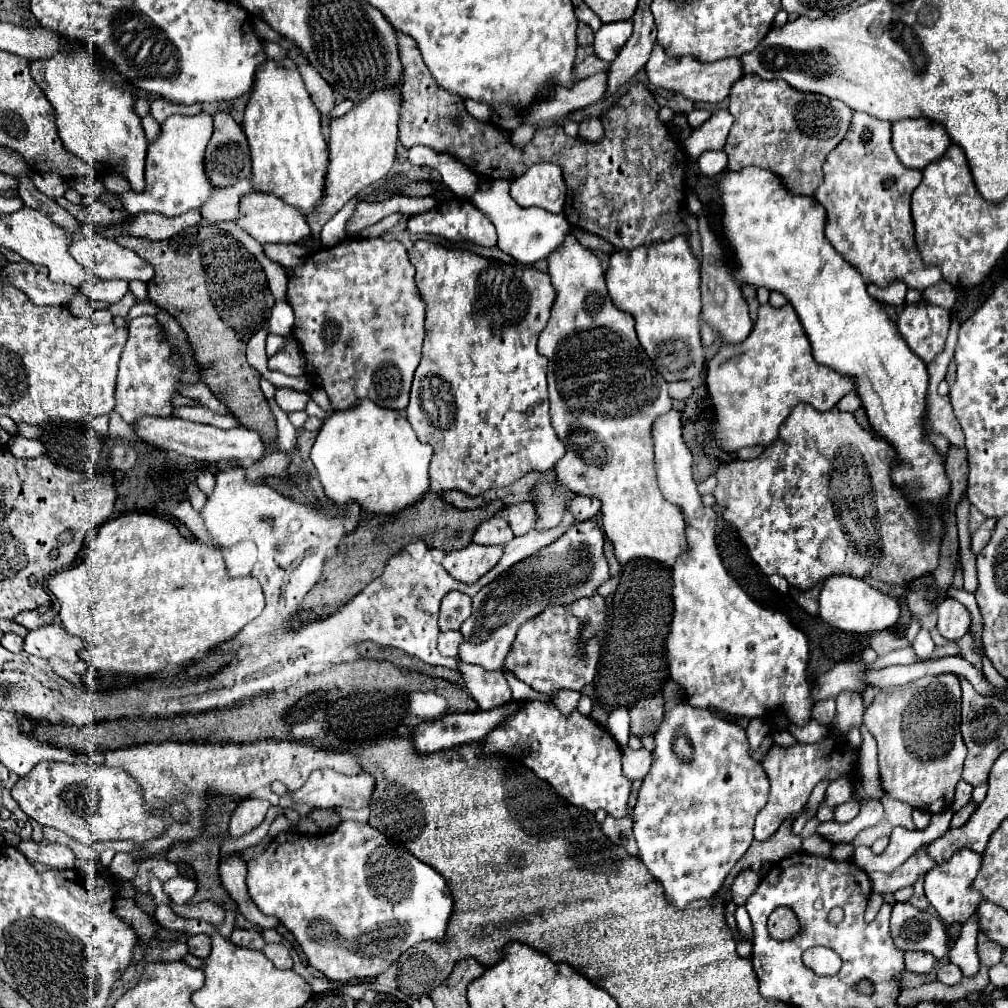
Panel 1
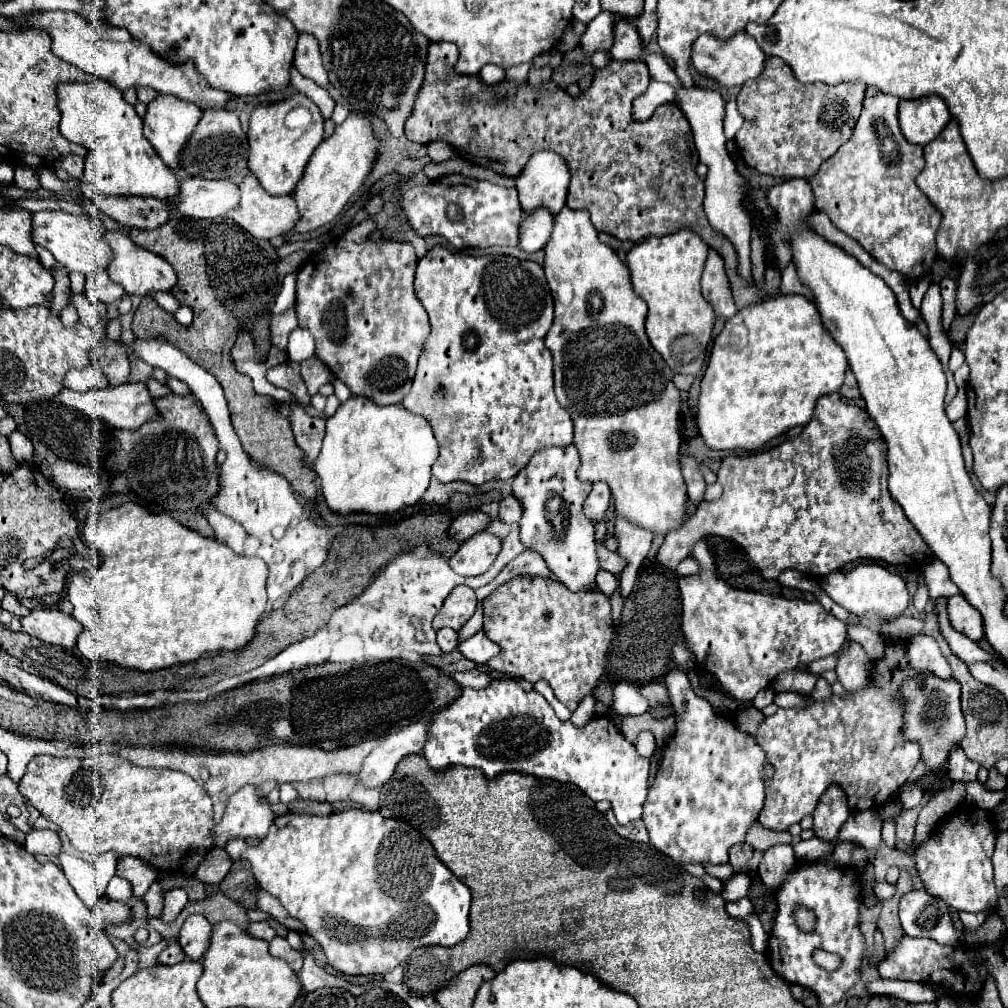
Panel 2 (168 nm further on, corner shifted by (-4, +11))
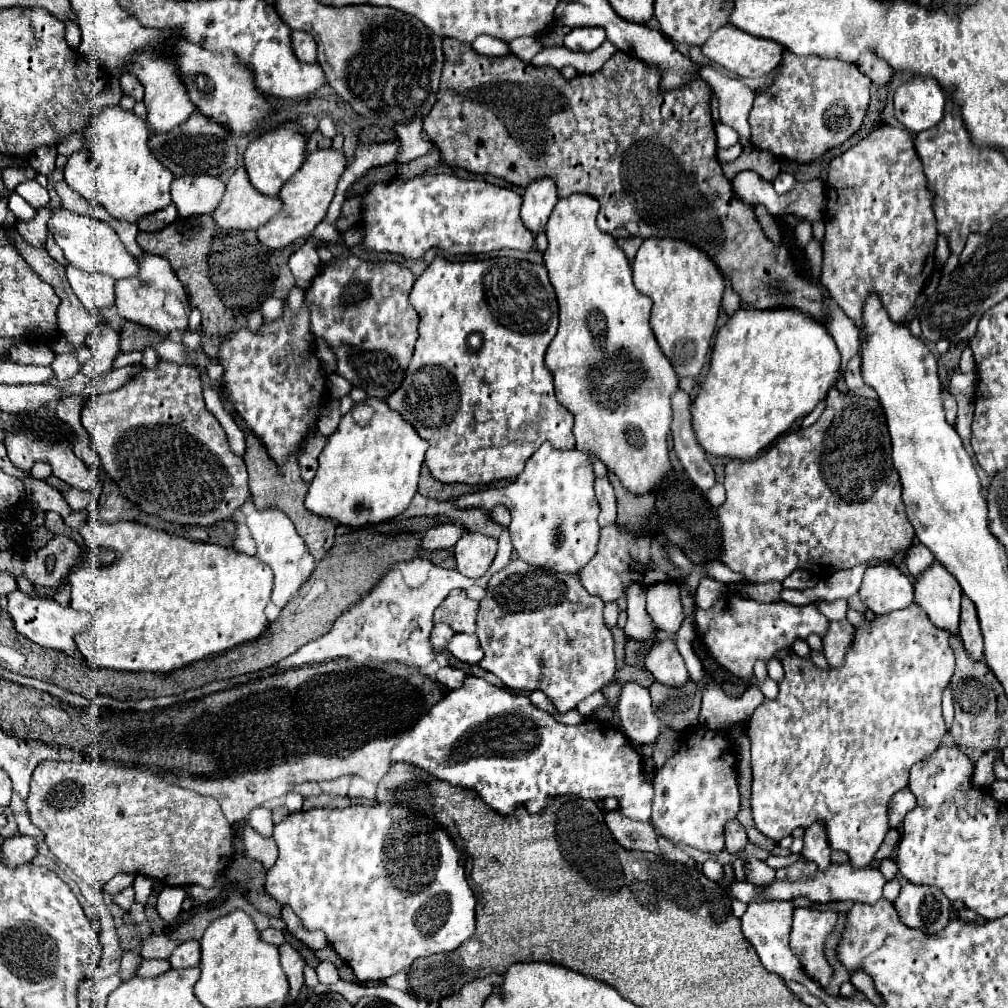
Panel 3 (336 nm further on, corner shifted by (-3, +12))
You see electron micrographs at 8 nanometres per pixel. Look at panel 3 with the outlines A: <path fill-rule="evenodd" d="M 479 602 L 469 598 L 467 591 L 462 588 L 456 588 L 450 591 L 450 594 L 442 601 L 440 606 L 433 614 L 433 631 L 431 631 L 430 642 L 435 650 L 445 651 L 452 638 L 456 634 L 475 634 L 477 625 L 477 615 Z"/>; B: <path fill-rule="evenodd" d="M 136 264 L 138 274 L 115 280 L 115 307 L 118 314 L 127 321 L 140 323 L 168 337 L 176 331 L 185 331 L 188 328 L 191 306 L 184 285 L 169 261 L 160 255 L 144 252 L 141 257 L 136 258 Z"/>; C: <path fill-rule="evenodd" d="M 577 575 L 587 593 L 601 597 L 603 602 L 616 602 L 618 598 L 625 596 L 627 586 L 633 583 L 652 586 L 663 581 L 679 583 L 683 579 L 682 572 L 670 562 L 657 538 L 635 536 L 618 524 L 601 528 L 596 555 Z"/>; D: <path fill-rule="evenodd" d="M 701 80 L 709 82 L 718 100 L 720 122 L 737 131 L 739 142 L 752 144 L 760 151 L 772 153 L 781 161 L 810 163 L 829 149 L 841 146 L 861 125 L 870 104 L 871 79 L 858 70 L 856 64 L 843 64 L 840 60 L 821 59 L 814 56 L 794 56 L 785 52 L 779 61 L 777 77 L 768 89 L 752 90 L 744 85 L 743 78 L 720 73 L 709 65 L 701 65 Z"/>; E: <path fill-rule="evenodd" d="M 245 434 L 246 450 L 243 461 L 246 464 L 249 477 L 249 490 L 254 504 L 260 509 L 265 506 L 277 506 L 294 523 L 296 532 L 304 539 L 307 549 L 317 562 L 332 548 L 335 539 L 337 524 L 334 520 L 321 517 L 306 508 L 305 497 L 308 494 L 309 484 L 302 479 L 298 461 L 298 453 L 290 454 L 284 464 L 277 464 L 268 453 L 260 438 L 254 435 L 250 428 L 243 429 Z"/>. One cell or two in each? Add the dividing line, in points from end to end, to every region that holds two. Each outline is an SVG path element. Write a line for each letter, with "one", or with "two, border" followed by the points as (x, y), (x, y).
A: two, border (434, 625), (439, 623), (447, 624), (456, 633)
B: one
C: one
D: two, border (755, 91), (752, 106), (747, 117), (750, 131), (748, 142)
E: one

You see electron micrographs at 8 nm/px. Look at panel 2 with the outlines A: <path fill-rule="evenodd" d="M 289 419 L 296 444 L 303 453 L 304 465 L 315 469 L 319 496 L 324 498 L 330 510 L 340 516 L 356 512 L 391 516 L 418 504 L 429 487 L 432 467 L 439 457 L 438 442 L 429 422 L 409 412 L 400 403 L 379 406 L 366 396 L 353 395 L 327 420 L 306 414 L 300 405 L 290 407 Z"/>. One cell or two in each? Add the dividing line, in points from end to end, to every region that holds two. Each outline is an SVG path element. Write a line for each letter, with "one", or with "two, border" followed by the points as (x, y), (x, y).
A: two, border (326, 420), (321, 446), (312, 467)

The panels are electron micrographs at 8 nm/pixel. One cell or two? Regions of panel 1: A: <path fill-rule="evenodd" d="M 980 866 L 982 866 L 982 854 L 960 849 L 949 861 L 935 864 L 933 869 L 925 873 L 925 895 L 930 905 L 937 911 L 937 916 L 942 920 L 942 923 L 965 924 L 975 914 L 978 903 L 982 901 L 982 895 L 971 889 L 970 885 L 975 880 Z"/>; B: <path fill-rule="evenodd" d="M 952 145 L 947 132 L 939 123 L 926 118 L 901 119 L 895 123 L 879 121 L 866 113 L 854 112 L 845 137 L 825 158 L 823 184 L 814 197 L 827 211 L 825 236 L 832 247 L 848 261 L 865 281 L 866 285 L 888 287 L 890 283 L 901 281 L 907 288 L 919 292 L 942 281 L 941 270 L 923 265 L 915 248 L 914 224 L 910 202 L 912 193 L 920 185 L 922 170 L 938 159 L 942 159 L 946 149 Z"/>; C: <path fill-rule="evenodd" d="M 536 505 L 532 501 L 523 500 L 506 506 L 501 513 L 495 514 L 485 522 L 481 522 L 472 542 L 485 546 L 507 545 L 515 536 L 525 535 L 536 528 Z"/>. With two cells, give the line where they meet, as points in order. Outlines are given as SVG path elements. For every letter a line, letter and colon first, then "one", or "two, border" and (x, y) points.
A: one
B: two, border (892, 124), (890, 142), (894, 154), (905, 166), (921, 170)
C: two, border (501, 513), (508, 524), (515, 535)

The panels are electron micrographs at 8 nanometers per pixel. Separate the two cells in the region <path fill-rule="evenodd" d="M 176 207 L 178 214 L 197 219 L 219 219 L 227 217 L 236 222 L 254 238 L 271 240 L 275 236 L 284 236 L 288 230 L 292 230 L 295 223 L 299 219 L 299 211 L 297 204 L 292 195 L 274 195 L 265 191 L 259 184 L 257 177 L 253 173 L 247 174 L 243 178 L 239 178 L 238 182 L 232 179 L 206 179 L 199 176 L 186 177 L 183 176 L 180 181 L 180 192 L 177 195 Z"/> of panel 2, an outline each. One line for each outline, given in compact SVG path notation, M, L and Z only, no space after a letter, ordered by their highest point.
M253 173L247 174L238 180L240 190L239 205L228 212L227 218L236 222L254 238L271 240L275 236L284 236L292 230L299 219L297 204L292 195L274 195L265 191Z
M183 176L177 195L178 214L197 219L219 219L239 205L238 182L232 179L206 179Z

